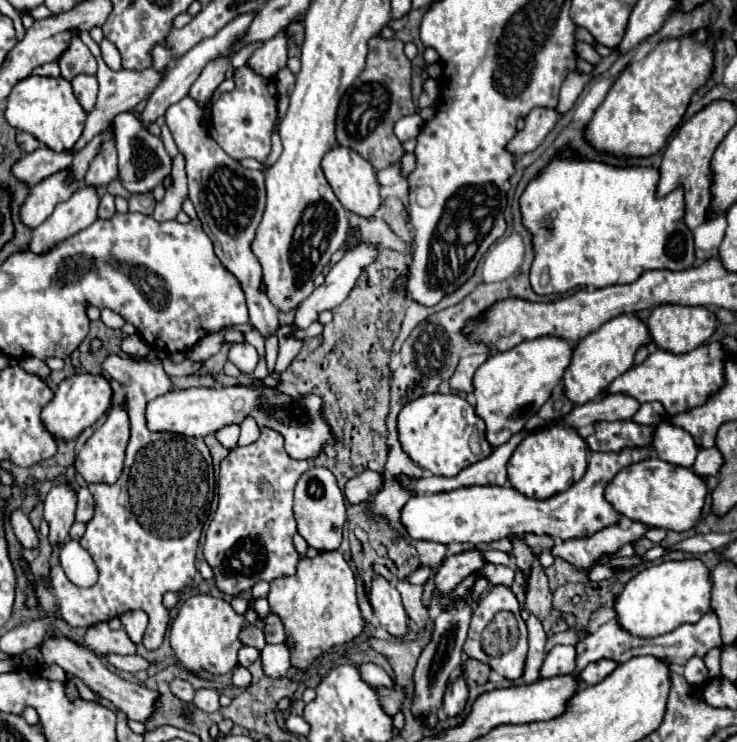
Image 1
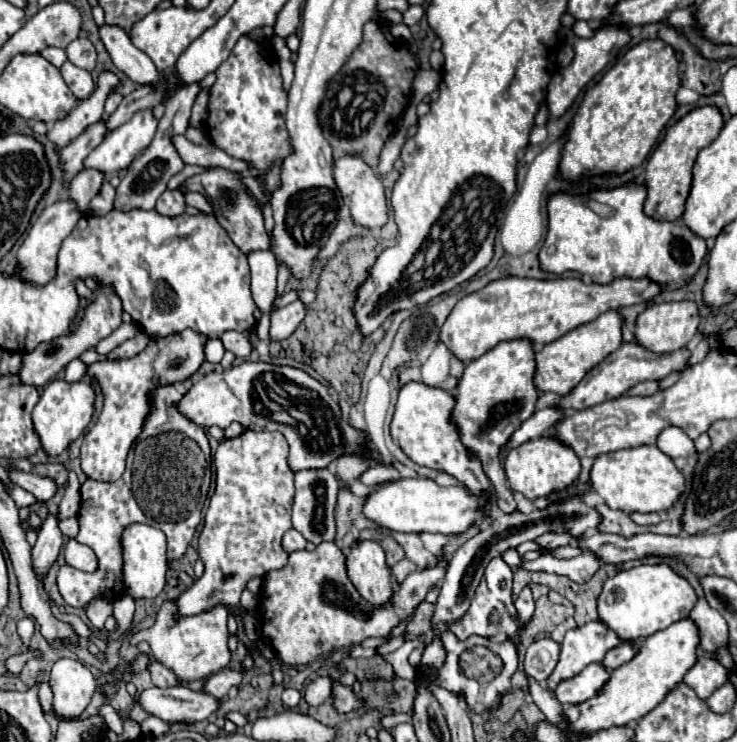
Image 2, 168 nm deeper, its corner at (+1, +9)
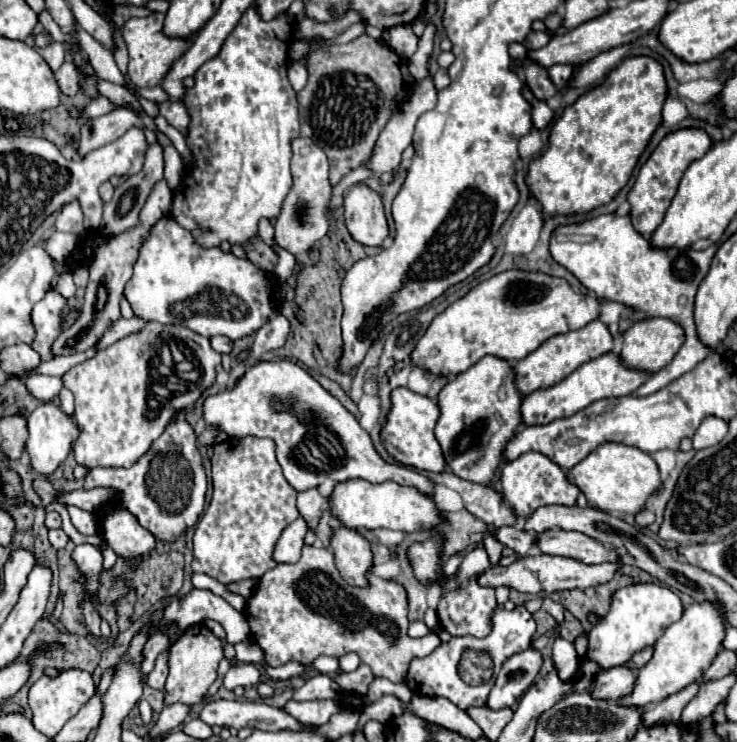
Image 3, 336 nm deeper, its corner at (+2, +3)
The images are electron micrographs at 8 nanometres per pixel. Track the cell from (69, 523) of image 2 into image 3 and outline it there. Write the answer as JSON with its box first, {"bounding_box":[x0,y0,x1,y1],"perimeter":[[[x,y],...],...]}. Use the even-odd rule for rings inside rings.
{"bounding_box":[48,528,68,550],"perimeter":[[[62,528],[50,530],[50,532],[48,532],[48,538],[50,538],[50,544],[52,544],[56,550],[60,550],[60,548],[64,548],[64,546],[68,544],[68,536],[66,536],[66,532],[64,532]]]}

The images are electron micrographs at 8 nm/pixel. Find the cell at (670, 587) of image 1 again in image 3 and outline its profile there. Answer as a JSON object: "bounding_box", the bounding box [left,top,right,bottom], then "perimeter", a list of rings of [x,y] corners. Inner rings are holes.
{"bounding_box":[586,584,684,670],"perimeter":[[[634,584],[620,588],[614,598],[610,612],[590,630],[590,646],[586,652],[588,660],[594,660],[602,670],[624,666],[636,652],[654,646],[664,630],[680,620],[684,608],[676,592],[658,584]]]}

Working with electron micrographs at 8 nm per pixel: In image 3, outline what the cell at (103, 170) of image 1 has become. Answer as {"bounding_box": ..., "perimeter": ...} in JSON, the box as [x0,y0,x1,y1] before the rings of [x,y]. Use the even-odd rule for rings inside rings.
{"bounding_box":[56,202,84,234],"perimeter":[[[70,202],[68,206],[64,206],[60,210],[60,214],[56,216],[56,230],[60,232],[70,232],[70,234],[82,234],[84,232],[84,224],[82,224],[84,216],[82,216],[82,208],[78,202]]]}

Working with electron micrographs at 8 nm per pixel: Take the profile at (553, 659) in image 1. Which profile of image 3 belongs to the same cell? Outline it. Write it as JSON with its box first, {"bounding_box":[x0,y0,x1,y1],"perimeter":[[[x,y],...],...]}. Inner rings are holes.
{"bounding_box":[486,648,542,710],"perimeter":[[[528,648],[526,652],[518,652],[510,656],[510,660],[502,664],[496,676],[496,682],[490,690],[490,696],[486,702],[488,708],[500,710],[516,704],[518,698],[534,682],[536,674],[540,672],[540,666],[542,666],[542,658],[540,658],[540,652],[534,648]]]}

